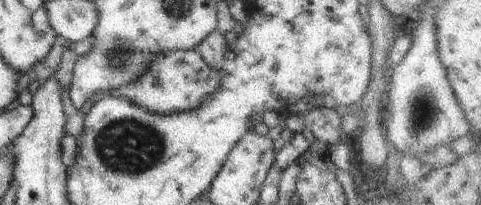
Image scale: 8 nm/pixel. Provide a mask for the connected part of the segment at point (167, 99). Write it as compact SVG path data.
M174 50L174 52L166 52L164 56L156 56L156 60L150 62L150 68L146 68L146 72L142 72L138 80L132 80L122 88L114 88L109 96L126 98L138 104L140 108L146 108L158 114L188 112L198 108L198 104L202 104L206 96L210 96L220 88L220 80L223 76L223 71L210 69L196 50Z

